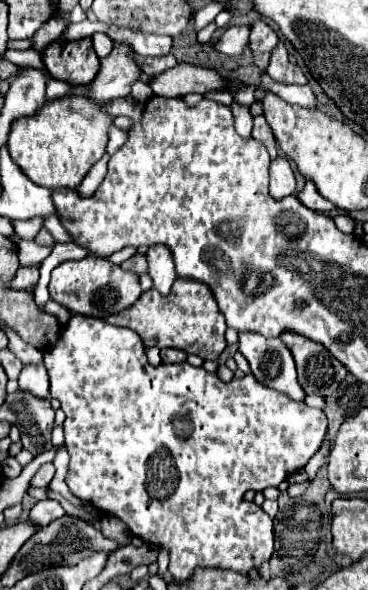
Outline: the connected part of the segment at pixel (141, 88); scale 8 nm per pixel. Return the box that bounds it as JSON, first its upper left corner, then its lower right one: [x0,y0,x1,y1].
[130,80,153,103]

